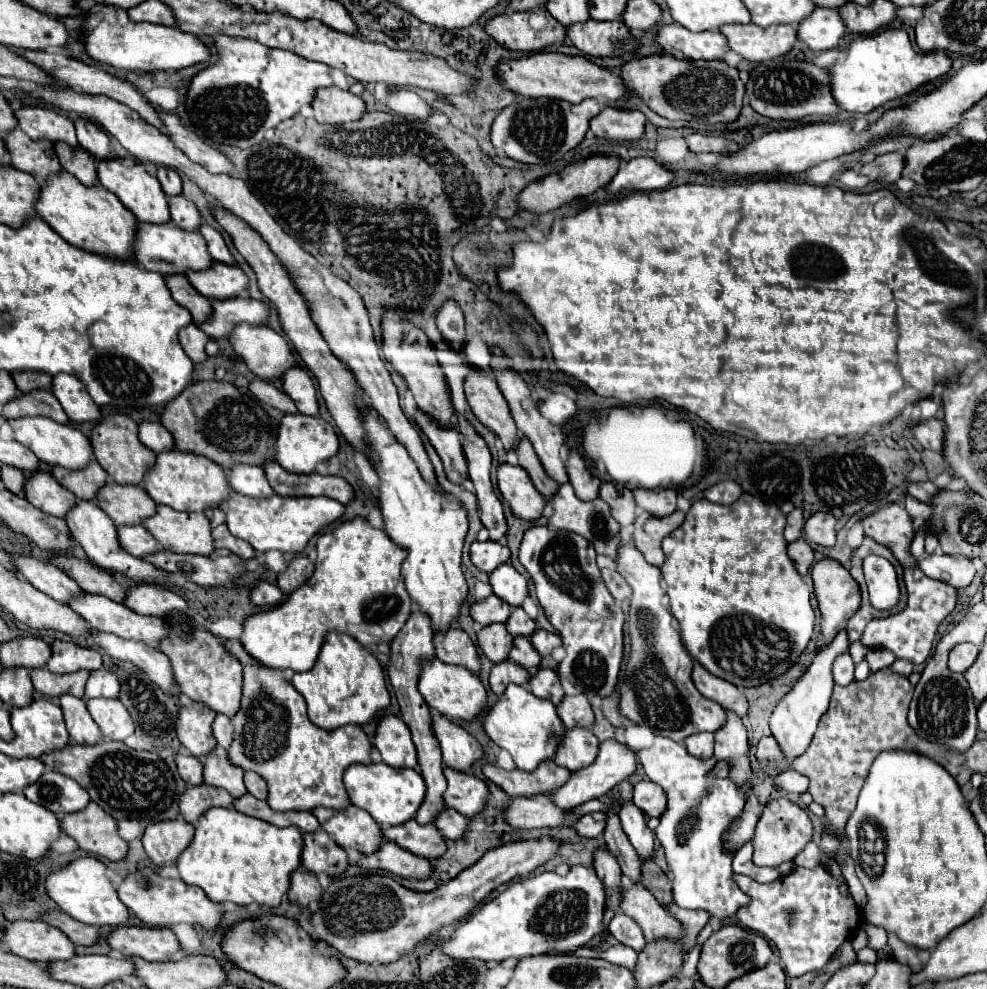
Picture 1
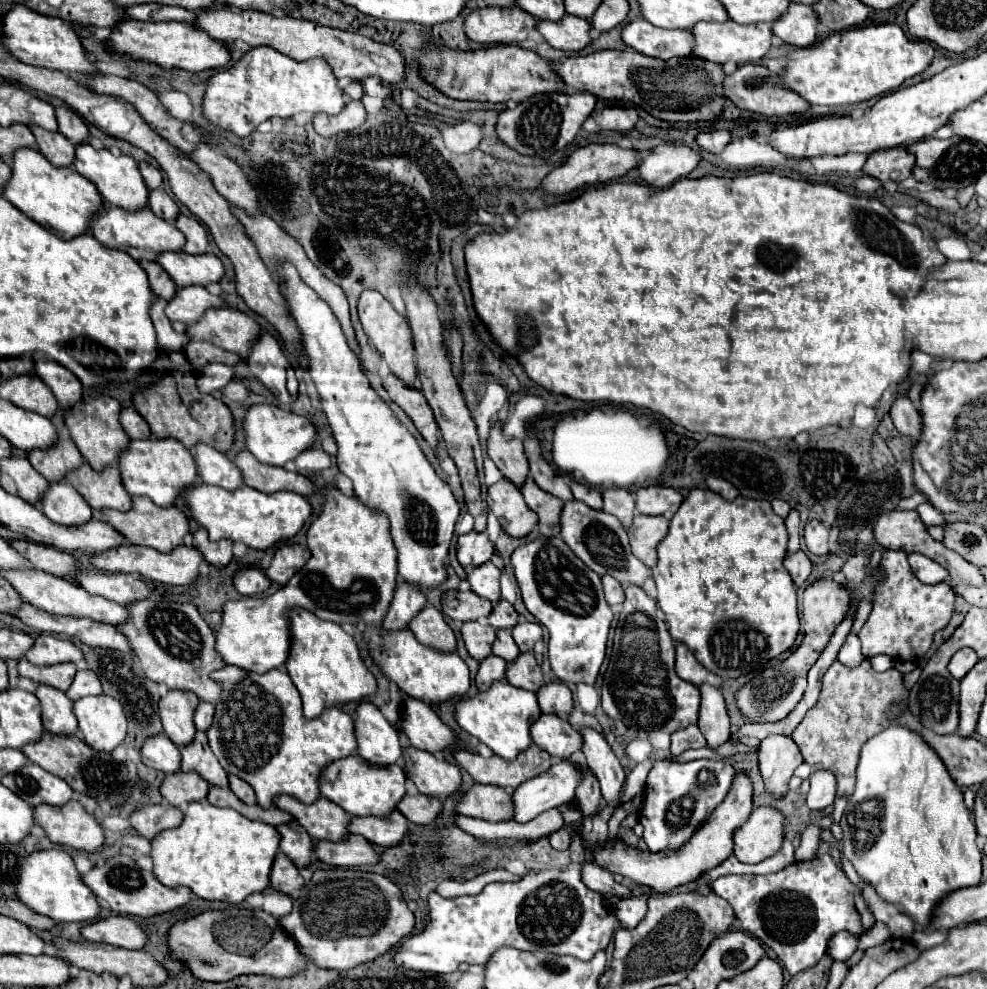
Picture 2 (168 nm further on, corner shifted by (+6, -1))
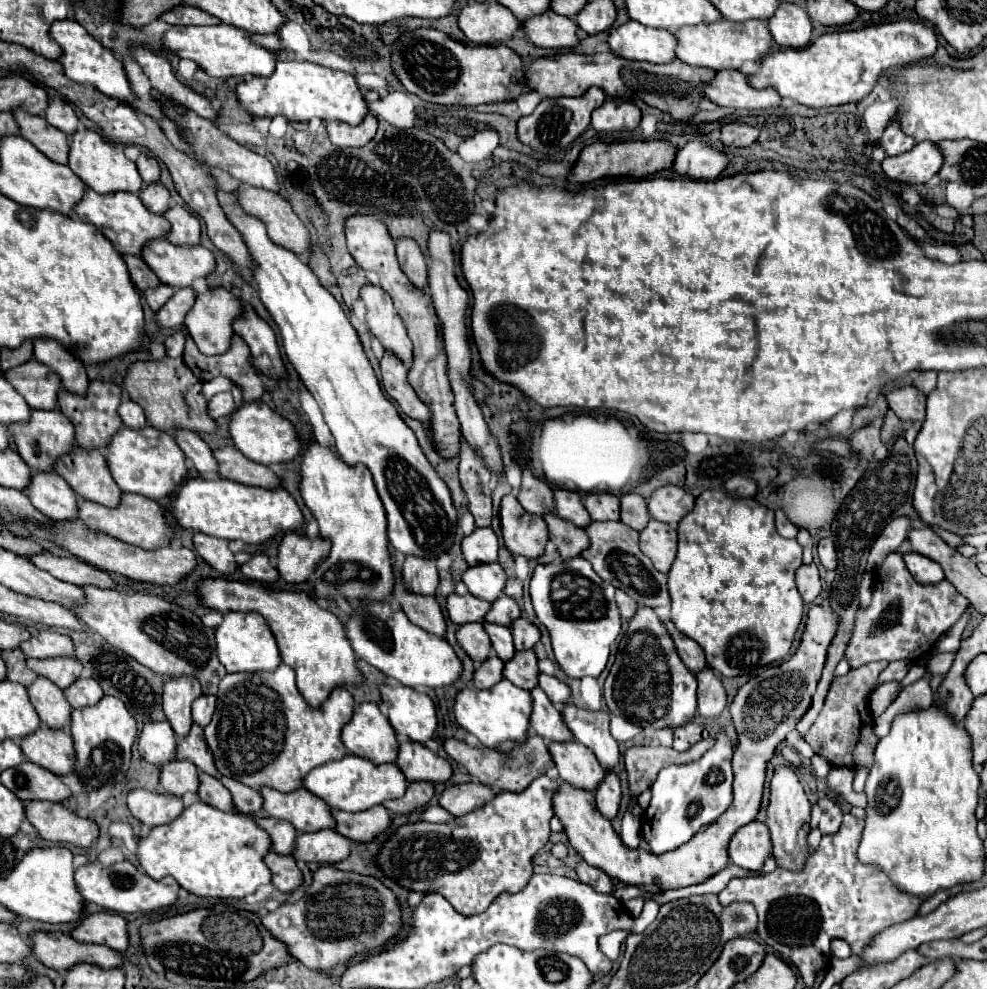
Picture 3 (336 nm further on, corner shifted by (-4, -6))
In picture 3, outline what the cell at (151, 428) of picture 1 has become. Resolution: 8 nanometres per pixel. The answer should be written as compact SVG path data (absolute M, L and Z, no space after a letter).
M127 400L119 406L119 416L121 416L123 424L129 428L143 428L145 426L145 414L143 414L141 406L137 406L131 400Z

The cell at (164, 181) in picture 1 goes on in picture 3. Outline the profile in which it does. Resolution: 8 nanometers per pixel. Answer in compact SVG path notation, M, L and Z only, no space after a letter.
M139 154L139 158L137 158L135 164L137 164L137 170L139 170L139 174L141 174L141 178L143 178L145 184L159 180L159 174L161 172L159 172L159 164L157 164L155 158L145 156L145 154Z

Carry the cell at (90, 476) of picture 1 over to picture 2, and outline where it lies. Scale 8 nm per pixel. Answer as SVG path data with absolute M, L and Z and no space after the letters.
M59 437L57 445L47 451L33 451L29 453L29 461L35 471L39 471L49 483L65 481L65 475L75 467L81 467L85 459L81 457L79 449L71 439Z

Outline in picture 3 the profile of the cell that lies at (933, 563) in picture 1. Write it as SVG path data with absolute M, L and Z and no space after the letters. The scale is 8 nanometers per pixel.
M909 552L909 554L903 554L903 560L907 564L907 570L913 574L913 578L921 584L937 584L945 578L941 566L923 554Z

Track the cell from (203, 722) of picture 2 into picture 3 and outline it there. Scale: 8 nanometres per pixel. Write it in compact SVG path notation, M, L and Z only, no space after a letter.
M201 694L199 698L195 698L193 702L193 722L197 722L199 726L207 726L211 722L215 710L215 696L213 694Z

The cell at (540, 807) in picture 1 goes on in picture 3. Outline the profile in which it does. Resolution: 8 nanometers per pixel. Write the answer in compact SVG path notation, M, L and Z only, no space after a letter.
M463 782L445 788L439 798L439 806L453 816L463 816L489 802L493 796L495 792L479 782Z

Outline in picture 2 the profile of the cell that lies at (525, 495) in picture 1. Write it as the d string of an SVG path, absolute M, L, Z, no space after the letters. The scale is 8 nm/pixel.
M503 477L489 487L491 511L511 537L525 537L537 525L537 513L525 505L521 491Z

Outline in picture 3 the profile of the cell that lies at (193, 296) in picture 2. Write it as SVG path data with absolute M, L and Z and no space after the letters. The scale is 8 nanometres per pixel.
M181 288L181 290L177 290L169 298L167 306L163 306L163 310L159 310L159 314L155 314L155 322L161 328L181 328L189 308L193 306L193 302L195 302L193 288Z

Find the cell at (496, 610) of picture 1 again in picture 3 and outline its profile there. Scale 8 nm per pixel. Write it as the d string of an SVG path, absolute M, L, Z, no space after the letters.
M449 594L447 596L447 614L453 624L467 624L467 622L481 622L491 608L487 600L475 598L473 594Z

